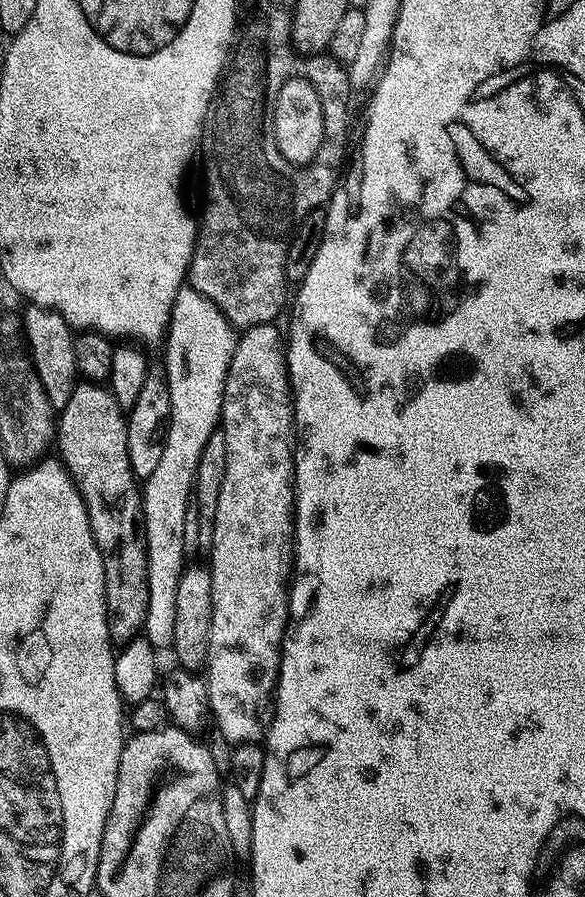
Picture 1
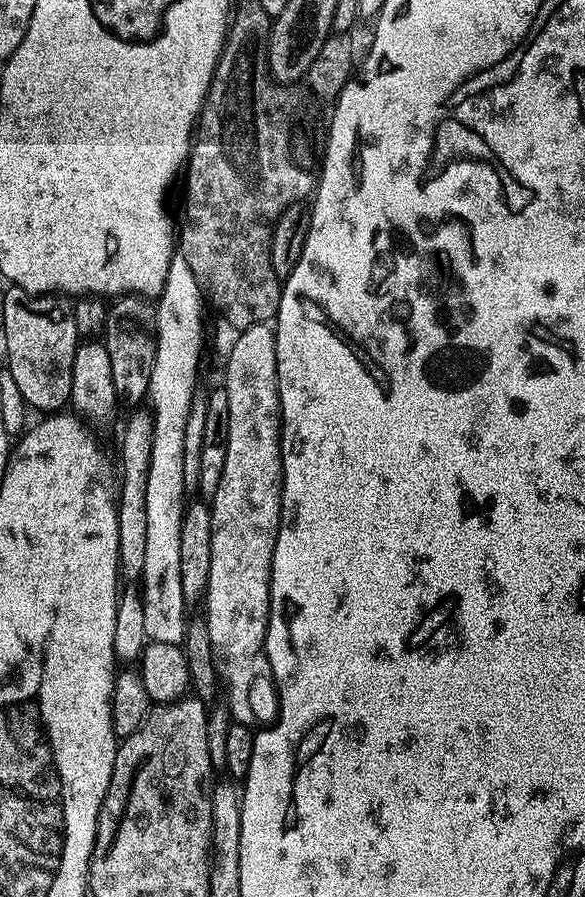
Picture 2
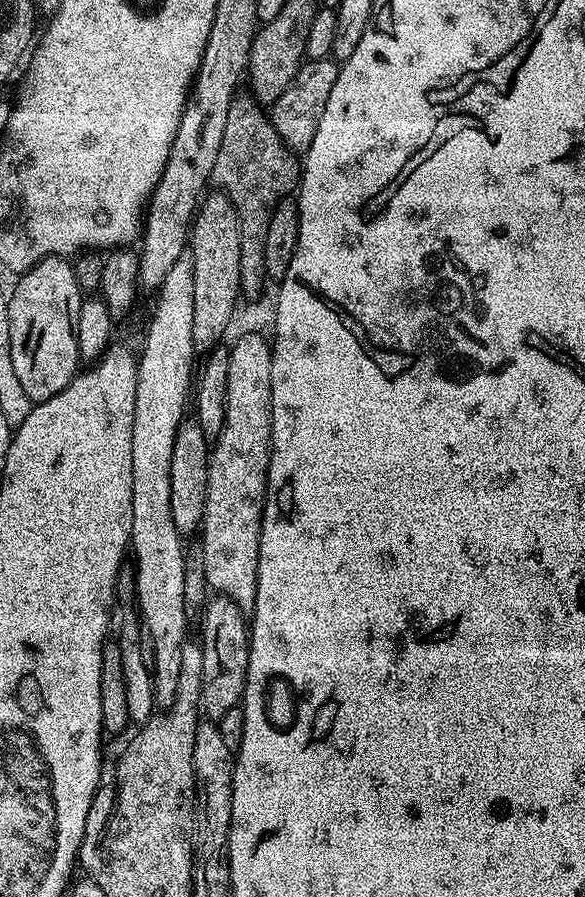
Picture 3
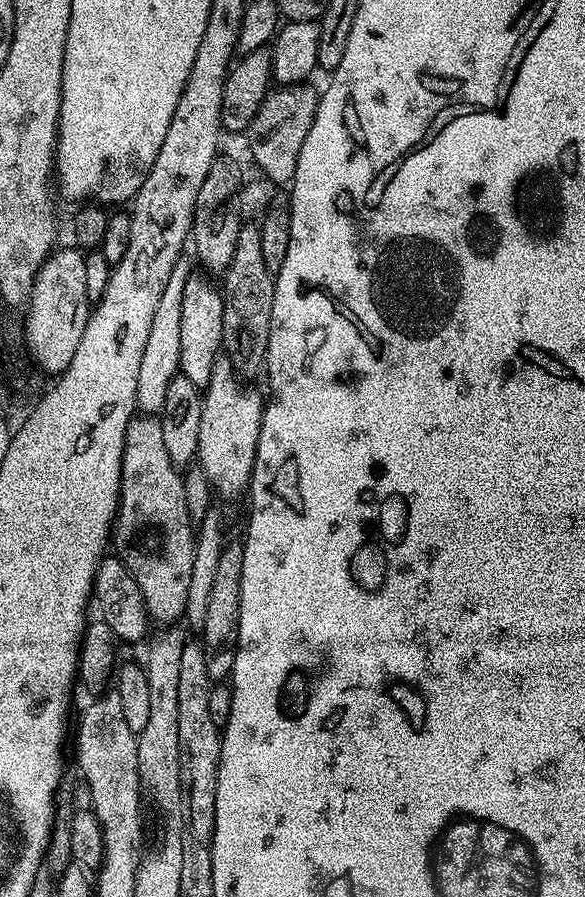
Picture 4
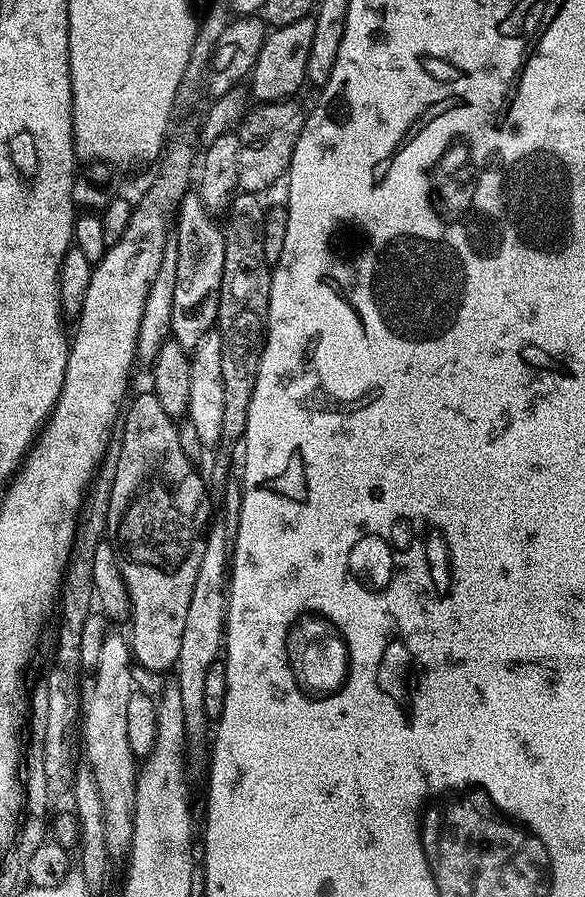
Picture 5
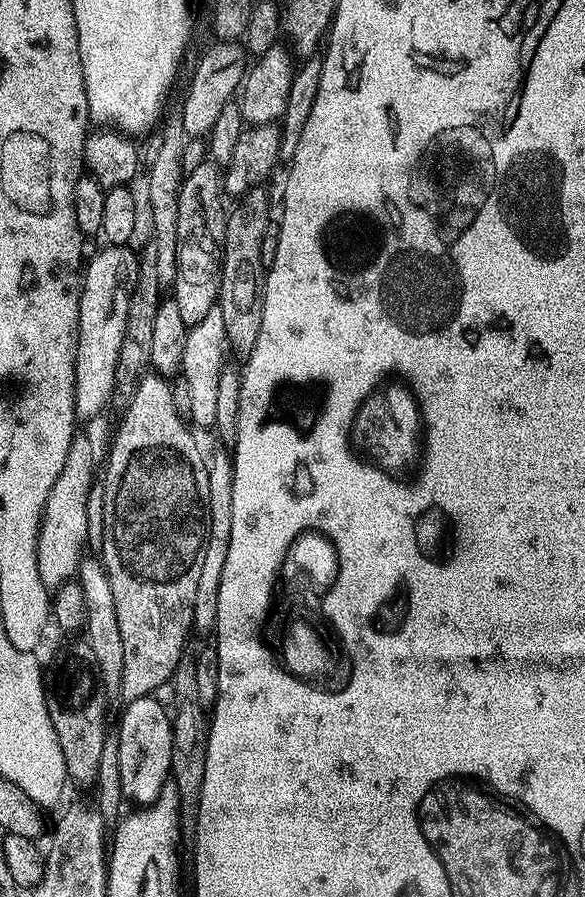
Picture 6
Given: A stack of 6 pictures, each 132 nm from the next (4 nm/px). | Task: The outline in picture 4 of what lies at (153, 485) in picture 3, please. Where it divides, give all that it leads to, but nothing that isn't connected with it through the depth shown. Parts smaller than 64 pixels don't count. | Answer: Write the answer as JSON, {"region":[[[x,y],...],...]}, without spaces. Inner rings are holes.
{"region":[[[181,262],[174,266],[170,282],[154,310],[154,322],[150,322],[150,335],[146,338],[146,351],[142,353],[142,367],[138,369],[136,391],[136,407],[144,414],[160,413],[162,404],[166,402],[166,386],[170,386],[170,382],[180,371],[182,286],[186,286],[186,278],[190,274],[190,268],[186,264]],[[172,626],[161,636],[152,640],[148,648],[148,657],[142,660],[146,674],[146,683],[150,685],[150,719],[146,730],[138,733],[138,762],[140,763],[140,786],[145,797],[148,796],[168,812],[181,803],[180,799],[180,743],[178,742],[178,673],[182,662],[182,650],[186,637]]]}

